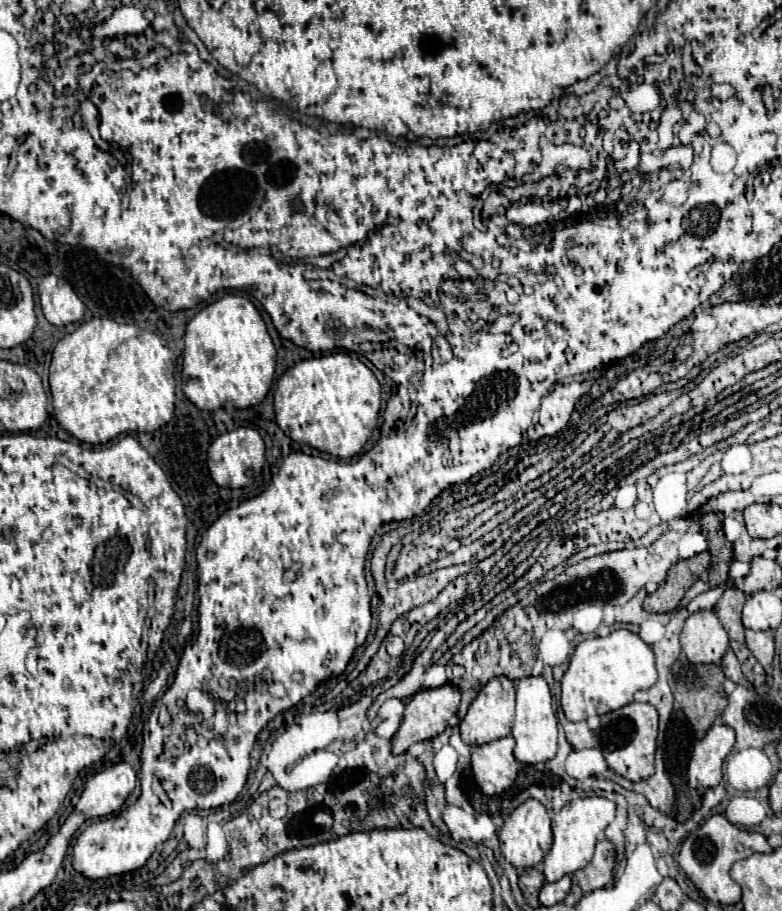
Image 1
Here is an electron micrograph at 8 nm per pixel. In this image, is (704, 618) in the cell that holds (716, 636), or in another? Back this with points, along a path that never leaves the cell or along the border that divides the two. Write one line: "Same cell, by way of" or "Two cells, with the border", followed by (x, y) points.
Same cell, by way of (710, 627)

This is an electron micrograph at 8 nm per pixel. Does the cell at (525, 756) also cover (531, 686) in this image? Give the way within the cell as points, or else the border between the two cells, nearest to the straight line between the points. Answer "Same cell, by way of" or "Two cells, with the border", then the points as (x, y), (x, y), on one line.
Same cell, by way of (538, 721)

